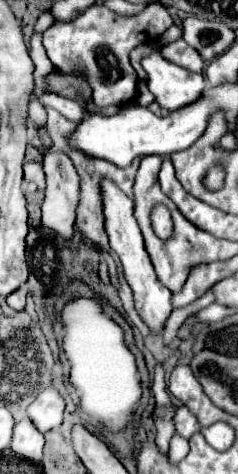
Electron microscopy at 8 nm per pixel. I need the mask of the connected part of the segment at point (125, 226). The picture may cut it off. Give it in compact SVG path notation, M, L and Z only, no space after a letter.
M107 179L103 181L103 213L105 213L105 229L109 235L111 249L119 255L119 259L123 263L125 279L133 289L135 309L139 311L141 319L151 327L151 331L161 331L161 327L165 325L167 317L173 311L173 303L171 303L173 293L157 279L157 273L149 259L149 253L145 251L145 245L143 245L143 235L133 217L133 207L135 207L135 203L131 199L127 199L127 195L115 183L111 183Z

